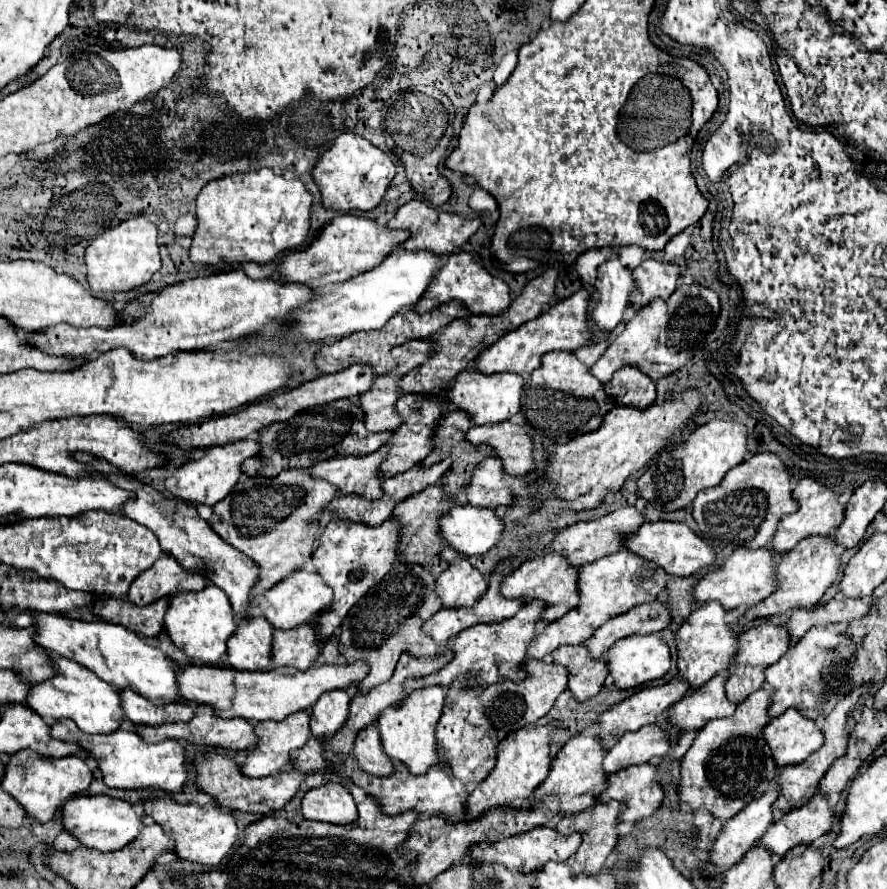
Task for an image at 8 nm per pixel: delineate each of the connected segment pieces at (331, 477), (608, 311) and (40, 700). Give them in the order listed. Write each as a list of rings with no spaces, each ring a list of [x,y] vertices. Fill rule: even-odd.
[[[384,445],[380,451],[364,457],[332,457],[328,461],[316,463],[310,469],[310,475],[316,479],[326,479],[334,483],[340,493],[346,495],[360,495],[364,499],[380,499],[382,497],[382,477],[380,477],[380,463],[386,459],[390,445]]]
[[[618,257],[610,259],[598,267],[594,287],[598,291],[598,301],[590,313],[590,321],[606,333],[622,321],[622,311],[628,307],[628,295],[634,289],[632,271],[622,267]]]
[[[54,655],[54,667],[58,667],[54,679],[36,683],[34,691],[30,691],[30,699],[26,701],[26,705],[30,705],[30,709],[38,713],[46,723],[54,723],[66,717],[72,719],[78,725],[78,729],[86,733],[112,733],[124,723],[124,711],[120,707],[120,697],[116,687],[108,685],[84,665],[66,657]]]

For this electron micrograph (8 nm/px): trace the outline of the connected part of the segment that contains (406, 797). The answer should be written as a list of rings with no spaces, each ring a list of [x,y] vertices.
[[[396,761],[394,763],[394,775],[372,777],[372,775],[366,775],[364,771],[358,769],[358,771],[354,771],[354,775],[350,775],[350,779],[352,779],[354,785],[364,789],[366,795],[376,797],[378,805],[382,807],[382,811],[386,815],[398,815],[402,811],[412,809],[418,815],[446,815],[446,819],[450,819],[452,823],[458,823],[464,817],[464,801],[468,799],[468,791],[452,775],[450,767],[434,765],[424,775],[410,775],[406,765]]]

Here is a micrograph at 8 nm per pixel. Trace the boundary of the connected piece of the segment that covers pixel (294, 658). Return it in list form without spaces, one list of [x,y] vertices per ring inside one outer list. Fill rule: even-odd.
[[[302,623],[290,631],[274,631],[270,655],[272,667],[298,667],[304,671],[316,661],[320,645],[322,643],[316,639],[316,633],[308,623]]]

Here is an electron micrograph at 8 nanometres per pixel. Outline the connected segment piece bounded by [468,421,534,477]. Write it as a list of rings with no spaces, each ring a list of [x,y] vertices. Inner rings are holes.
[[[508,421],[480,427],[474,425],[468,431],[468,441],[474,445],[490,445],[508,475],[520,477],[534,469],[532,441],[528,433]]]

